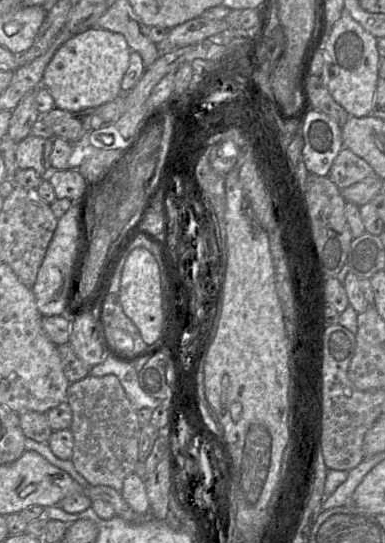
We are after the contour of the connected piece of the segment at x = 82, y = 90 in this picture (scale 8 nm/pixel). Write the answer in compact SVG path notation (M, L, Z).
M91 27L84 32L74 34L58 48L44 70L41 85L48 89L53 97L55 107L61 110L78 112L98 107L124 94L121 90L121 82L129 67L130 54L131 49L122 34L99 27Z

